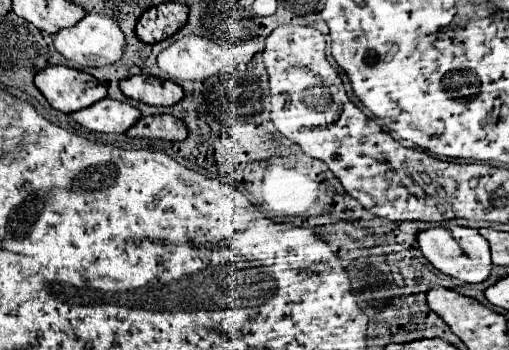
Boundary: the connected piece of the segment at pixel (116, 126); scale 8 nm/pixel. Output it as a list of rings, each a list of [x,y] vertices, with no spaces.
[[[106,97],[98,103],[90,105],[88,109],[70,113],[70,117],[90,131],[126,133],[140,119],[140,111],[128,103]]]

